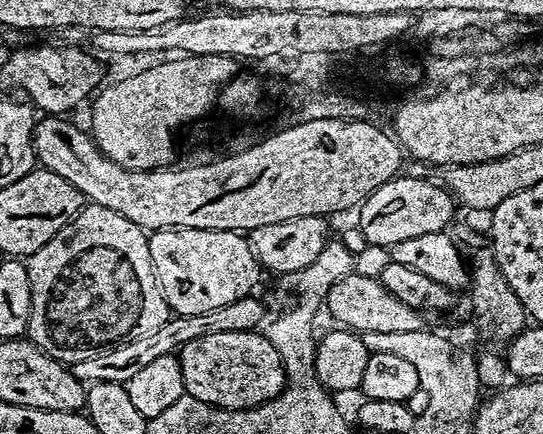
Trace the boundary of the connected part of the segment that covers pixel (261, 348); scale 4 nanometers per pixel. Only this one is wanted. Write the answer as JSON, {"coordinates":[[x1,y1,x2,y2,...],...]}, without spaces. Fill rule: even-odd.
{"coordinates":[[258,330,234,331,233,333,209,333,205,337,197,337,193,341,189,341,184,347,179,348,177,358,181,365,181,373,183,374,184,392,194,397,197,401,205,401,209,405,224,407,230,411,248,411,250,407,268,403,270,399,275,399,282,393,283,387,287,383,287,375,283,372,283,362,277,353,275,345,267,340,266,334,260,333]]}

